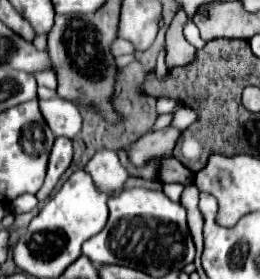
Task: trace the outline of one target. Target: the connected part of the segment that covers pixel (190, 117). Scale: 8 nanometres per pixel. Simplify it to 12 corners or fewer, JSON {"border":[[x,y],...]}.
{"border":[[178,107],[172,117],[172,127],[184,131],[198,119],[198,111]]}

